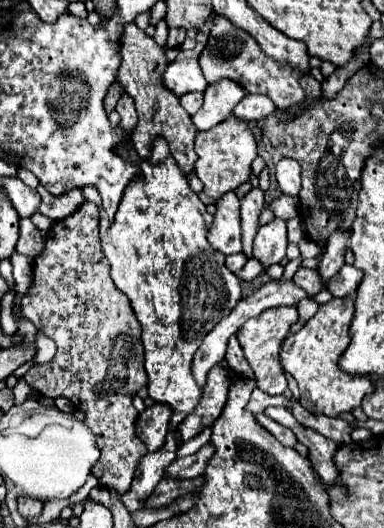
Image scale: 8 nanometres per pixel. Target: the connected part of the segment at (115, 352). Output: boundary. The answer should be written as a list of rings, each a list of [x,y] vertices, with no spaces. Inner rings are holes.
[[[84,201],[82,207],[80,207],[74,215],[70,215],[70,217],[66,217],[66,219],[62,219],[62,221],[56,221],[54,227],[48,231],[48,235],[46,235],[46,247],[44,247],[44,251],[40,253],[40,257],[34,259],[34,279],[32,279],[32,285],[30,285],[28,293],[22,297],[22,313],[24,313],[24,317],[26,317],[30,323],[34,323],[44,335],[48,335],[50,339],[54,339],[56,345],[58,345],[58,351],[56,351],[56,355],[52,357],[52,361],[28,369],[28,373],[24,375],[26,383],[28,383],[34,391],[38,391],[40,395],[44,395],[44,397],[52,397],[52,399],[56,399],[56,397],[66,397],[68,401],[72,401],[74,409],[78,409],[78,411],[84,413],[84,423],[86,423],[86,425],[90,427],[90,431],[96,435],[96,443],[98,443],[98,449],[100,449],[100,459],[98,459],[98,463],[92,467],[92,475],[98,477],[98,481],[100,481],[102,487],[116,489],[116,493],[122,493],[122,495],[124,495],[124,493],[130,489],[130,483],[132,483],[132,479],[134,479],[134,471],[136,471],[140,459],[146,455],[144,443],[142,443],[142,441],[136,437],[136,433],[134,433],[134,421],[136,421],[136,417],[138,417],[138,411],[136,411],[136,407],[132,407],[132,397],[136,395],[136,391],[138,391],[140,387],[146,385],[148,377],[146,377],[146,371],[144,371],[144,347],[142,347],[142,339],[140,339],[140,323],[136,321],[136,315],[134,315],[134,311],[132,311],[128,299],[126,299],[126,297],[114,287],[114,283],[112,283],[110,267],[108,267],[108,263],[106,263],[106,259],[104,259],[104,253],[102,253],[102,247],[100,247],[100,237],[98,237],[98,207],[96,207],[94,203]]]

